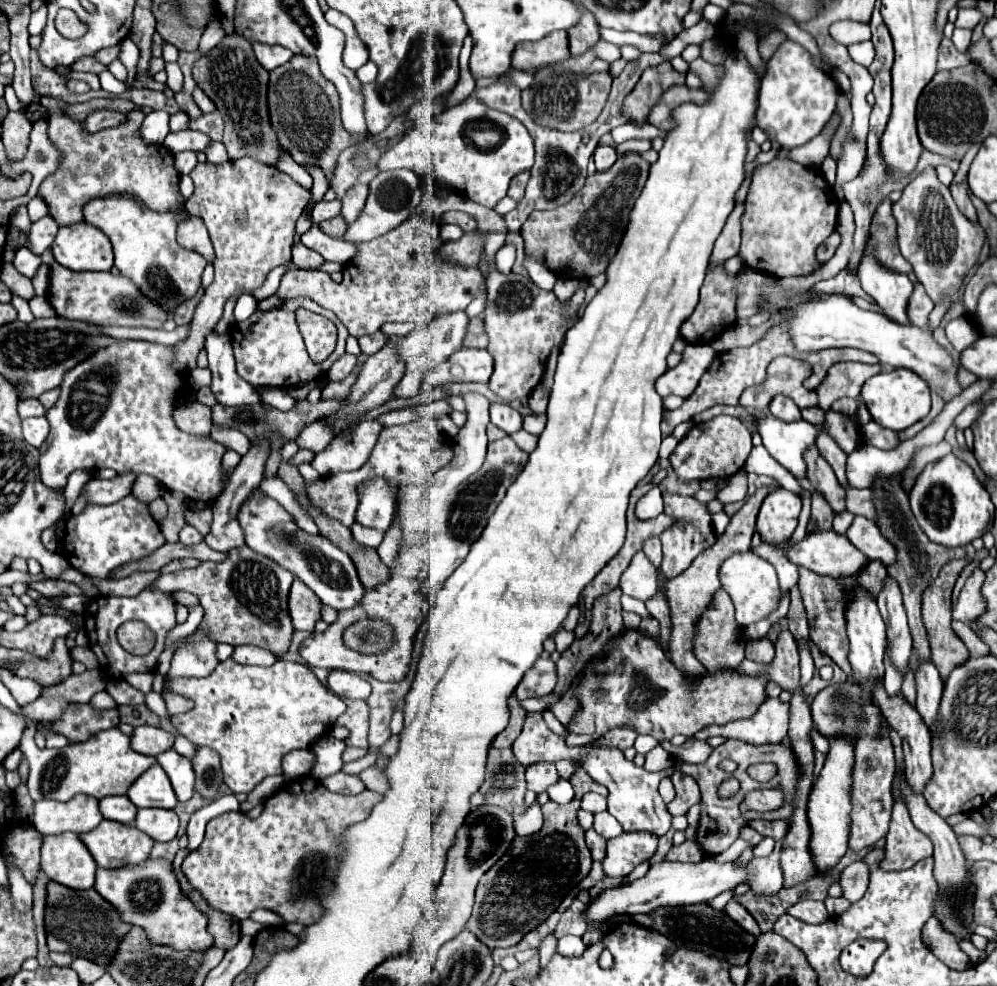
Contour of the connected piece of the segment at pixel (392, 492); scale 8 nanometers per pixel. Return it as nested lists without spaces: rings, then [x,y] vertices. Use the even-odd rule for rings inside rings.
[[[372,479],[372,481],[366,481],[360,491],[358,491],[358,509],[356,509],[356,523],[364,525],[364,527],[370,527],[370,529],[378,529],[382,533],[388,531],[388,527],[392,525],[394,521],[394,515],[396,515],[396,487],[390,483],[390,481],[382,481],[382,479]]]

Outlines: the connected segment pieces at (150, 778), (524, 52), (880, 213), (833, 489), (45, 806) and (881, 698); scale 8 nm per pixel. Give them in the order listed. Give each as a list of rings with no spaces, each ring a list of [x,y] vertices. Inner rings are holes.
[[[154,763],[154,767],[146,769],[144,775],[140,775],[128,789],[126,793],[130,801],[136,807],[162,807],[162,809],[174,809],[178,803],[168,775]]]
[[[554,31],[540,41],[520,43],[512,55],[512,67],[520,71],[536,71],[538,67],[552,65],[570,57],[568,33]]]
[[[884,197],[878,207],[876,213],[872,217],[872,225],[870,225],[870,237],[864,245],[864,251],[876,251],[874,257],[882,263],[882,267],[886,267],[888,271],[898,271],[908,275],[912,271],[910,263],[900,255],[898,251],[898,241],[896,241],[896,221],[892,217],[892,201],[888,197]]]
[[[810,447],[810,451],[806,451],[804,459],[808,463],[808,479],[814,487],[814,491],[818,491],[826,499],[826,503],[830,505],[830,509],[836,515],[846,511],[846,491],[838,485],[834,471],[822,459],[820,451],[816,447]]]
[[[76,795],[68,803],[52,799],[36,801],[32,825],[42,835],[60,835],[64,831],[80,835],[92,831],[102,819],[104,817],[98,811],[98,799],[90,795]]]
[[[880,683],[880,687],[876,687],[876,703],[882,707],[884,715],[888,717],[890,721],[890,727],[894,731],[900,733],[902,741],[904,741],[904,757],[906,757],[906,779],[908,779],[908,785],[912,787],[914,793],[922,795],[926,783],[930,781],[930,775],[932,775],[932,759],[930,759],[930,733],[928,733],[928,727],[924,725],[922,717],[918,715],[918,711],[904,699],[904,695],[900,693],[898,697],[886,697],[884,693],[884,683]]]

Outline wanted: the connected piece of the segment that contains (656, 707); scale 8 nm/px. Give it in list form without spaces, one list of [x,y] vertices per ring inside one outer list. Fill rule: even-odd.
[[[640,631],[622,635],[608,659],[590,659],[584,671],[588,671],[588,677],[594,681],[582,683],[578,691],[580,711],[568,727],[570,733],[604,735],[612,727],[630,725],[638,733],[652,735],[658,741],[672,739],[678,733],[694,737],[694,733],[706,725],[726,725],[734,719],[748,719],[766,701],[766,685],[770,681],[766,673],[738,675],[730,671],[688,679],[680,669],[668,663],[658,645]],[[594,691],[602,691],[602,699],[596,699]]]

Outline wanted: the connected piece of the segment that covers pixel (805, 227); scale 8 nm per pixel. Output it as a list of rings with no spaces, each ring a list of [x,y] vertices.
[[[780,147],[776,157],[770,163],[758,165],[752,173],[752,183],[748,189],[748,197],[744,201],[742,215],[742,247],[740,257],[746,267],[770,273],[776,277],[792,277],[792,275],[808,275],[816,271],[820,265],[816,261],[816,247],[836,229],[838,225],[838,197],[822,177],[820,169],[804,167],[792,159],[788,159],[788,149]]]

